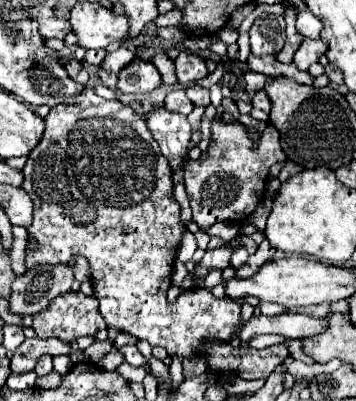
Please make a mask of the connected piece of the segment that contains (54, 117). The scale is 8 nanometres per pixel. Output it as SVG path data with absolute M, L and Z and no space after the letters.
M86 87L84 93L76 97L76 105L58 105L50 109L44 123L44 135L30 151L22 169L22 187L34 203L34 219L28 227L28 235L38 243L38 249L26 253L26 271L44 265L66 265L78 255L86 257L104 321L110 327L118 327L124 333L148 341L152 347L160 345L168 353L176 353L180 359L200 357L200 349L208 337L230 341L232 335L238 333L240 341L248 343L254 335L262 333L304 339L328 329L328 319L300 313L278 317L258 315L246 325L238 325L240 305L232 299L216 299L204 287L183 291L174 303L168 303L166 291L170 287L172 265L186 227L180 219L180 205L172 197L172 169L148 133L146 121L134 113L132 107L126 107L120 101L106 101L98 97L94 89Z

